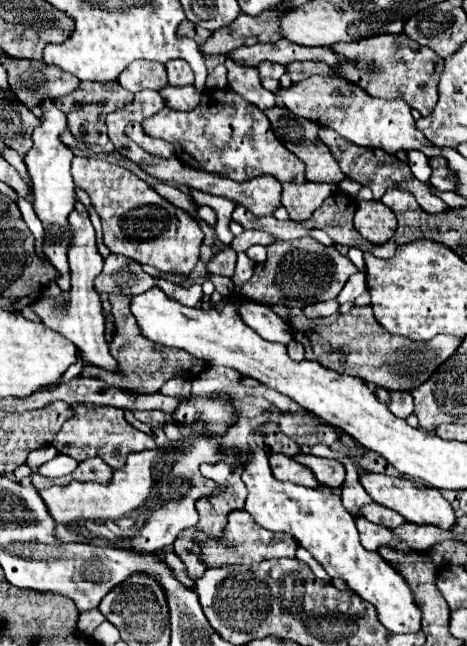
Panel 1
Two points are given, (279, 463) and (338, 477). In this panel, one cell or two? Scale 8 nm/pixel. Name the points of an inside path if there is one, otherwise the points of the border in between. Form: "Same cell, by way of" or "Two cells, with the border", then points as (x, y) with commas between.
Two cells, with the border (294, 458), (298, 463), (305, 465), (306, 467), (308, 467), (310, 471), (312, 471), (312, 473), (315, 475), (315, 478), (321, 483), (321, 486)

